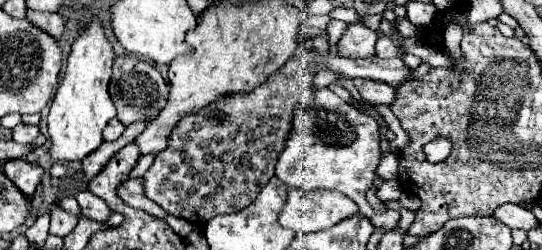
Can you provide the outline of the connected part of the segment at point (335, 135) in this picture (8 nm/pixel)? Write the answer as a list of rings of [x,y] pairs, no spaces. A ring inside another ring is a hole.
[[[326,87],[316,91],[316,99],[310,107],[302,107],[298,111],[294,131],[278,157],[276,177],[284,185],[298,187],[302,191],[340,191],[360,205],[362,215],[366,215],[375,227],[390,231],[397,227],[399,212],[388,210],[378,213],[372,211],[366,201],[366,191],[376,181],[380,157],[380,135],[376,121],[350,107]]]

